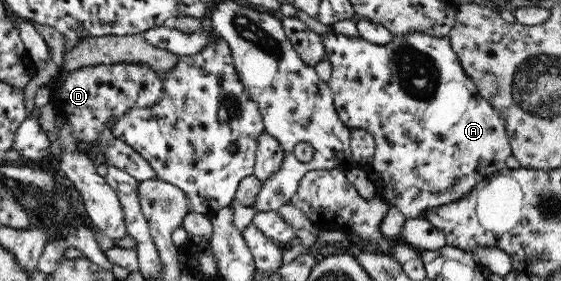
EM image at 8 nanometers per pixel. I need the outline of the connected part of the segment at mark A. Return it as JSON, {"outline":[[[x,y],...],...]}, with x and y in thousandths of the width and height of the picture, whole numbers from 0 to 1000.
{"outline":[[[594,114],[576,125],[574,146],[583,185],[583,210],[592,238],[590,278],[585,306],[595,338],[595,370],[606,427],[622,459],[645,459],[660,473],[668,498],[668,555],[658,587],[661,626],[674,655],[670,701],[681,708],[693,733],[706,737],[724,779],[754,776],[768,744],[779,744],[800,719],[815,715],[843,673],[857,641],[872,630],[877,616],[898,605],[900,566],[911,559],[913,523],[900,459],[900,434],[886,409],[881,381],[854,338],[850,306],[840,278],[825,253],[815,192],[804,171],[800,132],[772,135],[756,117],[736,117],[736,125],[702,128],[697,157],[686,164],[667,160],[658,146],[622,135],[610,121]]]}

